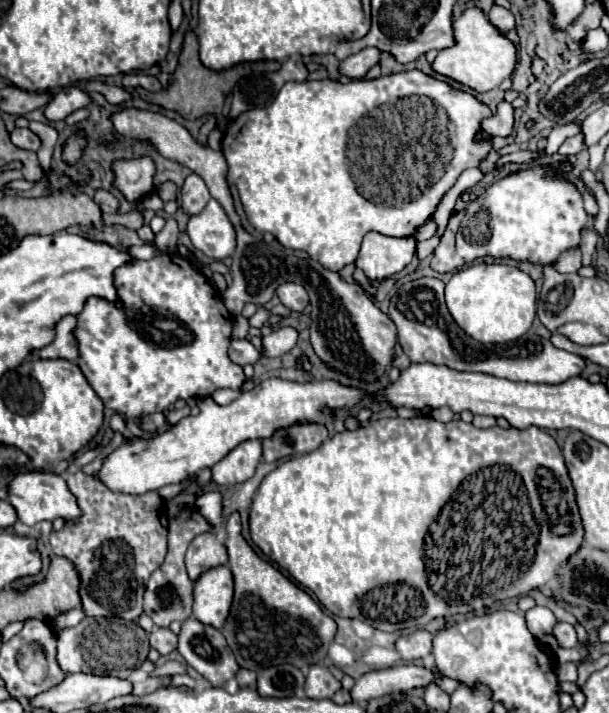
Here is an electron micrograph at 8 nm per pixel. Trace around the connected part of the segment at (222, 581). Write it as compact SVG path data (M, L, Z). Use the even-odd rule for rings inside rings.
M218 566L202 574L194 582L194 616L220 630L228 618L228 610L232 606L234 582L232 570L228 566Z

